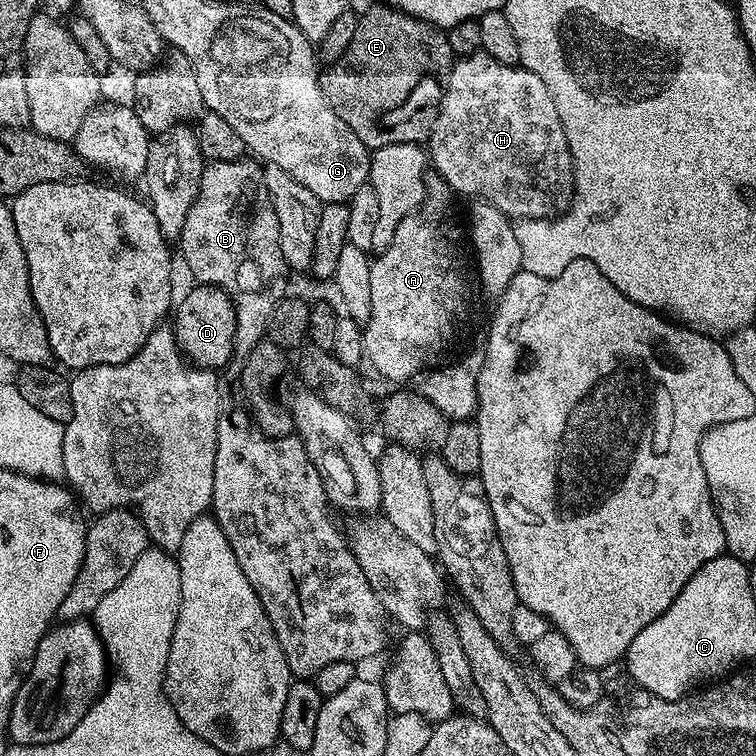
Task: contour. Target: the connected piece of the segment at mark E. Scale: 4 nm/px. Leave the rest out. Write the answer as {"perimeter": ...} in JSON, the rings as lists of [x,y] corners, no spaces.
{"perimeter":[[[391,3],[376,4],[373,8],[368,8],[363,13],[359,13],[356,29],[354,30],[354,38],[350,42],[350,46],[346,46],[346,50],[337,58],[327,65],[328,68],[319,73],[320,89],[326,98],[326,102],[330,102],[330,110],[334,110],[334,114],[338,114],[338,118],[342,118],[342,122],[346,122],[346,126],[350,126],[350,130],[354,130],[354,134],[358,134],[358,138],[362,138],[362,142],[370,150],[381,148],[382,146],[390,146],[391,144],[420,144],[427,141],[432,134],[432,127],[436,121],[436,115],[440,109],[440,99],[444,96],[444,85],[454,63],[454,57],[450,50],[450,42],[445,29],[436,28],[430,22],[414,18],[410,14],[406,14],[400,8],[393,8]]]}

